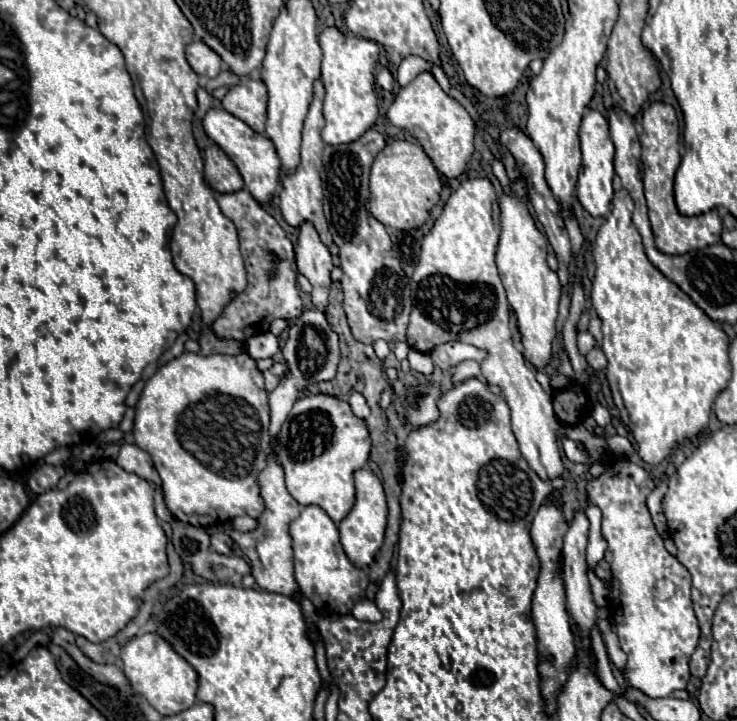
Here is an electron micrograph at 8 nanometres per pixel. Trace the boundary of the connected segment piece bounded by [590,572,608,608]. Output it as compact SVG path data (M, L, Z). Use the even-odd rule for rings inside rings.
M590 572L590 586L592 586L592 594L594 594L596 606L598 606L598 608L606 606L606 602L608 602L608 598L606 598L606 584L600 582L600 580L594 576L594 572Z

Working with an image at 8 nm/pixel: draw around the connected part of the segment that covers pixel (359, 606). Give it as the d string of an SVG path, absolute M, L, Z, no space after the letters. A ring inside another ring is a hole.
M362 598L362 600L358 600L358 602L354 604L352 616L354 616L356 620L366 620L366 622L380 622L380 620L382 620L382 614L380 614L380 610L376 608L376 604L374 604L372 600L366 600L366 598Z

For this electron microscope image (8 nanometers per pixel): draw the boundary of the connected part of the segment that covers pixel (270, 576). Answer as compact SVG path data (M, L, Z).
M268 456L268 466L260 472L258 484L262 488L262 498L266 502L266 512L258 518L260 526L254 532L238 532L238 530L224 530L238 546L240 550L248 556L250 566L252 566L252 576L256 578L256 584L262 590L278 592L292 596L294 590L298 590L298 584L294 580L294 564L292 564L292 538L288 532L288 526L294 518L300 514L300 504L290 496L284 484L284 470L282 466L276 464L276 456Z

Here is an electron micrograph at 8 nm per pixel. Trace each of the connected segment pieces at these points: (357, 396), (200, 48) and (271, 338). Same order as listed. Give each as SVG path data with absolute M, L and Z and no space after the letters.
M352 392L348 402L350 402L350 406L352 406L356 416L360 416L360 418L368 418L370 416L370 408L368 408L368 404L366 404L366 400L364 400L364 396L360 392Z
M200 38L186 46L186 60L198 76L214 78L222 70L222 58Z
M264 332L260 336L252 336L252 340L246 340L246 352L256 360L272 358L276 352L280 352L280 344L272 332Z

